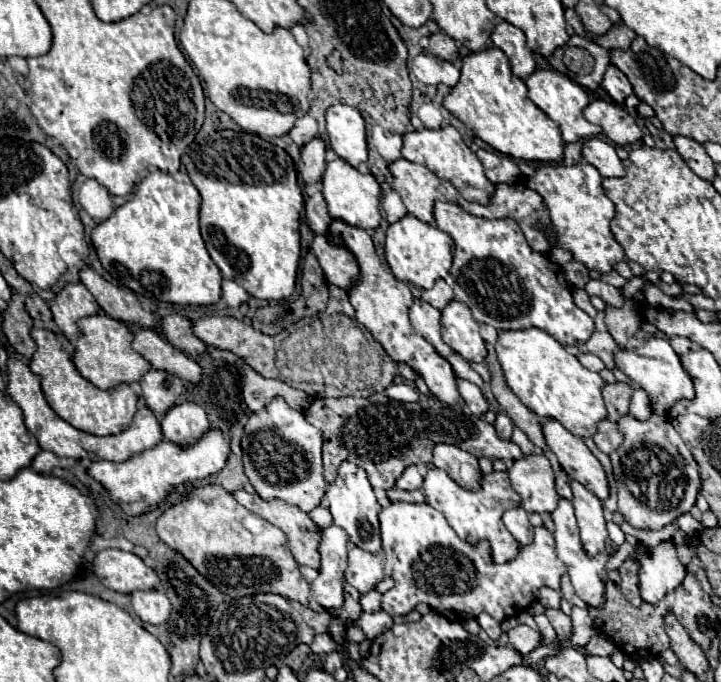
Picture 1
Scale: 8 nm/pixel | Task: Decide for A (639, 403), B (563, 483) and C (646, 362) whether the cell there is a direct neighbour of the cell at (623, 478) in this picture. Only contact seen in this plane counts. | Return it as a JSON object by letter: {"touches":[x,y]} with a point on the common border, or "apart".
{"A":{"touches":[640,419]},"B":"apart","C":{"touches":[659,415]}}

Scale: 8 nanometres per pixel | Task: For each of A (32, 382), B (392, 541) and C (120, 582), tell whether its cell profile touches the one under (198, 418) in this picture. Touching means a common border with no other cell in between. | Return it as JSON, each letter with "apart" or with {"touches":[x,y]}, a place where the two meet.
{"A":{"touches":[161,428]},"B":"apart","C":"apart"}

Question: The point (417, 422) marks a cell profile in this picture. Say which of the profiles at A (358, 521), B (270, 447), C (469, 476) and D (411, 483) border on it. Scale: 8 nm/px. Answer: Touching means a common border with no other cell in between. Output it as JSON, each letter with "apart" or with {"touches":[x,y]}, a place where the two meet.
{"A":{"touches":[359,467]},"B":{"touches":[321,446]},"C":{"touches":[453,445]},"D":{"touches":[401,473]}}

